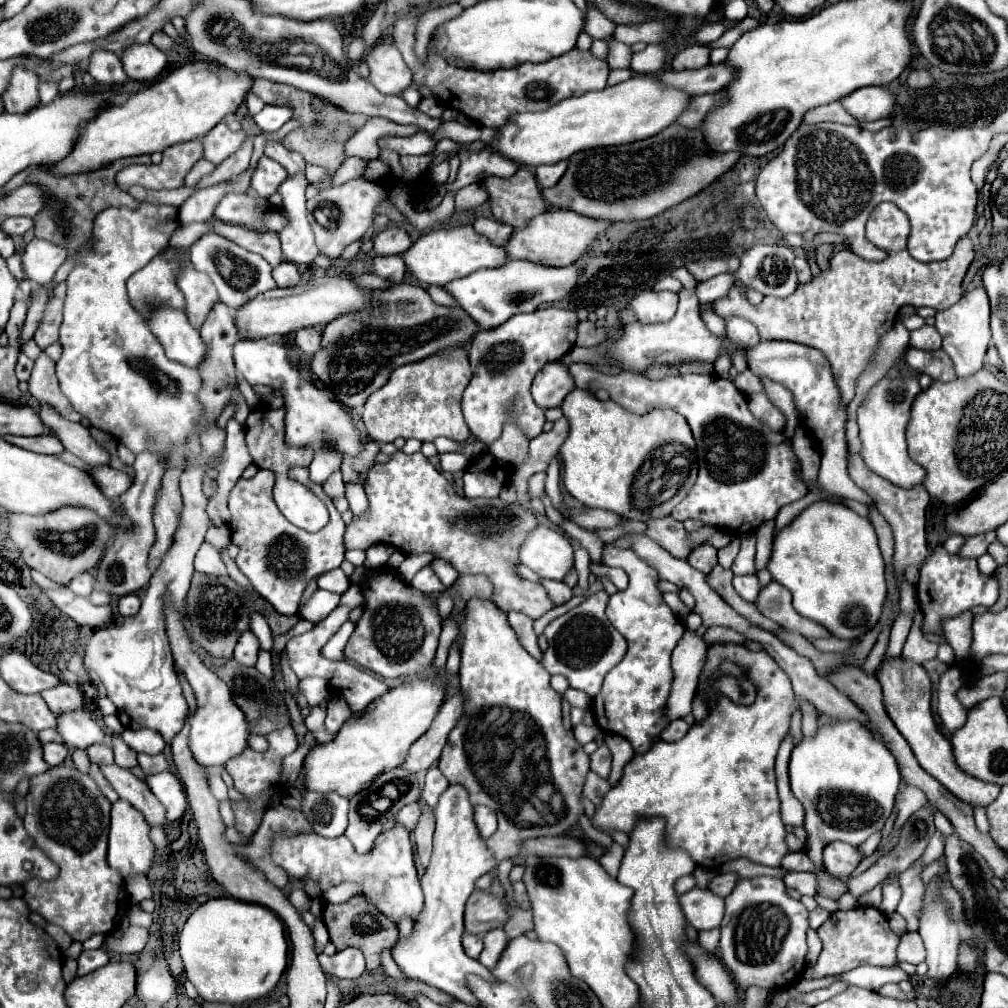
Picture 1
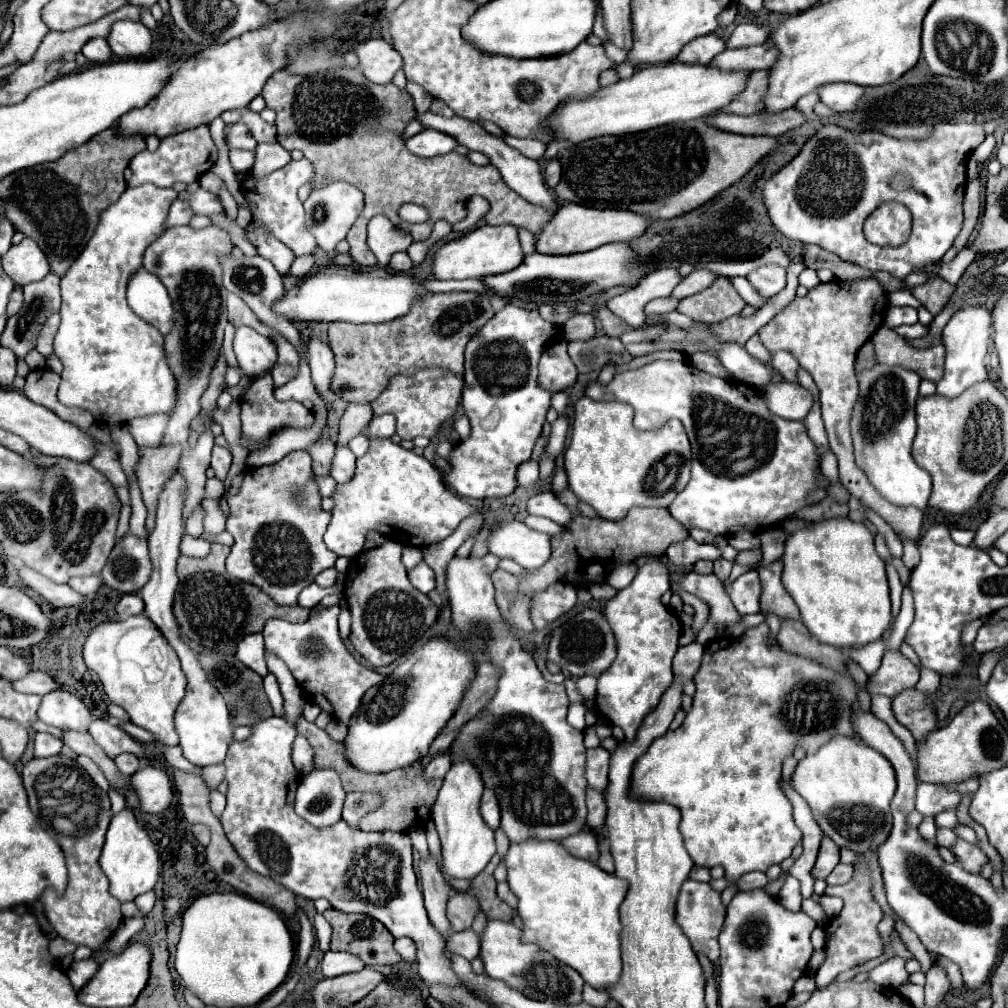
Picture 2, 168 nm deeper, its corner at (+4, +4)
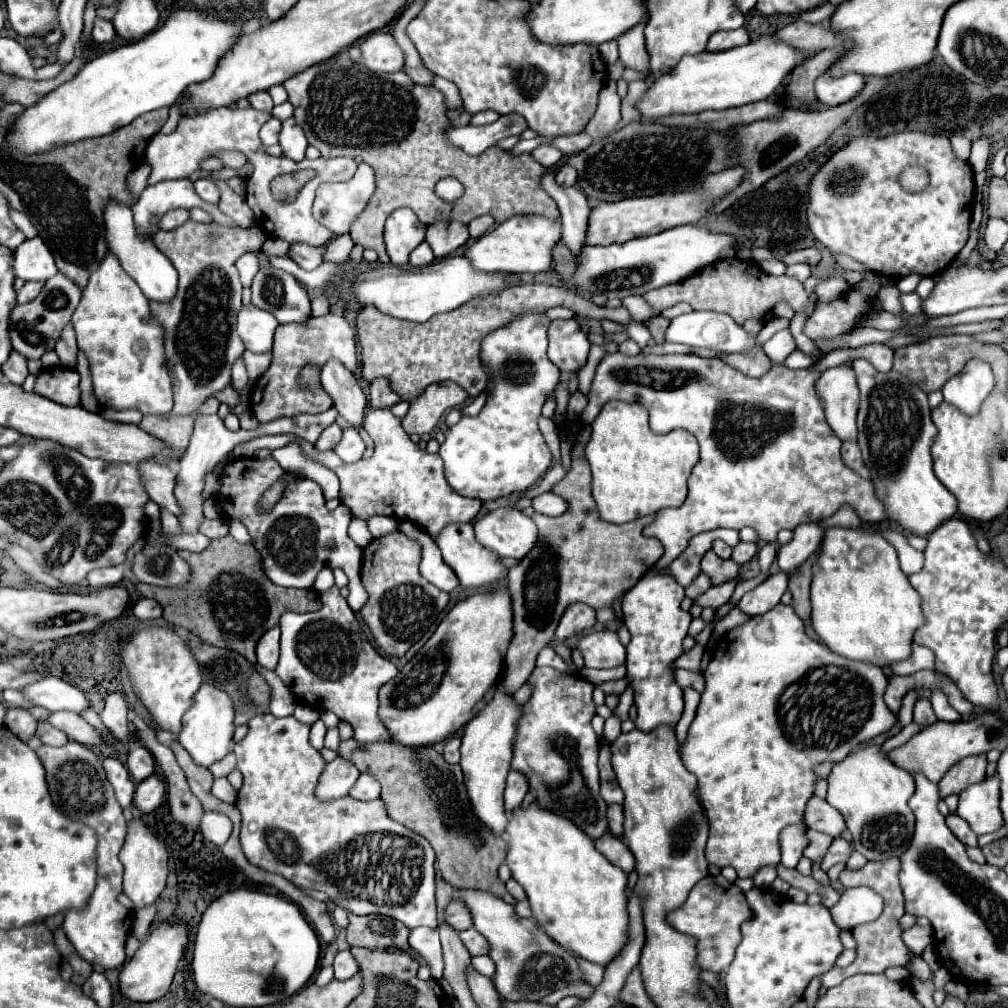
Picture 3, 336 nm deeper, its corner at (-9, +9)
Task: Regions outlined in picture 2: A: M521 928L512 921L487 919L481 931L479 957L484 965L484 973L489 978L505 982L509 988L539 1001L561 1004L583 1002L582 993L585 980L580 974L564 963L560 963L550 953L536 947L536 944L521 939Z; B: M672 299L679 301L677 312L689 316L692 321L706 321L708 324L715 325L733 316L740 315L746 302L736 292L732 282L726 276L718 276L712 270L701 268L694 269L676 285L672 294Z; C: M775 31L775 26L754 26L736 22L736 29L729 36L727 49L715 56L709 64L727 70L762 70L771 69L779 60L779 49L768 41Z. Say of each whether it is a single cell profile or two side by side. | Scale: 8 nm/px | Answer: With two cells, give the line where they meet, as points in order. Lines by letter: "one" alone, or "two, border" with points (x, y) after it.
A: one
B: two, border (719, 277), (701, 291), (686, 296), (679, 301)
C: two, border (767, 41), (747, 45), (727, 49)

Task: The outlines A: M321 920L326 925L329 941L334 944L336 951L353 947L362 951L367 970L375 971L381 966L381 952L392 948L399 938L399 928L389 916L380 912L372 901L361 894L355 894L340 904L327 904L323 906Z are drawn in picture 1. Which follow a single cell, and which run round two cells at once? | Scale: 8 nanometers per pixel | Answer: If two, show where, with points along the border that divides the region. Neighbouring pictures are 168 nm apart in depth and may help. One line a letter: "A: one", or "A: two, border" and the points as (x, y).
A: one

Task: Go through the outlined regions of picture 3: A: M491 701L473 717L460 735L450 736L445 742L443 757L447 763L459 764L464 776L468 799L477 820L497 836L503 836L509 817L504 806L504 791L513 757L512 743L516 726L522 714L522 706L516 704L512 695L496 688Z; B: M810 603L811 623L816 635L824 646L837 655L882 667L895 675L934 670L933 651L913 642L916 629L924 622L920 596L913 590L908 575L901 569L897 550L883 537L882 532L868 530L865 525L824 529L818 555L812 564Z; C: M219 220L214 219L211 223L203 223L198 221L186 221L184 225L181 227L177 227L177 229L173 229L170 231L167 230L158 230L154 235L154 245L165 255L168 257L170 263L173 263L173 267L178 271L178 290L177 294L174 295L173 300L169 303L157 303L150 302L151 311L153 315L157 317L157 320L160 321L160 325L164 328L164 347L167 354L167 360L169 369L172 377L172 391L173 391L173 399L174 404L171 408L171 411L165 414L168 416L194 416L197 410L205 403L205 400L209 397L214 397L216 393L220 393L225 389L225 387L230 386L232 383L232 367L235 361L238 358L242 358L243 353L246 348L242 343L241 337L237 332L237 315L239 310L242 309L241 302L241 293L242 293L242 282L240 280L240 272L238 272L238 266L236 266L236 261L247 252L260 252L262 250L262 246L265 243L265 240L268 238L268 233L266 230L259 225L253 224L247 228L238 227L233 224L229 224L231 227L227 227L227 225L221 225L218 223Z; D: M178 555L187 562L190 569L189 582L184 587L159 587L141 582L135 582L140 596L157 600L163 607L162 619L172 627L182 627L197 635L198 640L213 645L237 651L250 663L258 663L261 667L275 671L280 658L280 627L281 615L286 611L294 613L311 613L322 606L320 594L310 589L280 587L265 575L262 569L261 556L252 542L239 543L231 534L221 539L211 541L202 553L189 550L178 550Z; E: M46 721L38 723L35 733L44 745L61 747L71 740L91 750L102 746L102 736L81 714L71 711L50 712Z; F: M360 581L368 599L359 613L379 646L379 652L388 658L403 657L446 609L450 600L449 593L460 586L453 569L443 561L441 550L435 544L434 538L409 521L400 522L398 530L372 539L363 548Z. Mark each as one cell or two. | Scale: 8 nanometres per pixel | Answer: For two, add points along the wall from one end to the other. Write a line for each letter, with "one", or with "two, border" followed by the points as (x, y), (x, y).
A: two, border (460, 735), (459, 749), (459, 763)
B: two, border (912, 641), (911, 652), (908, 656), (894, 661), (887, 669)
C: one
D: two, border (277, 626), (269, 628), (256, 642), (256, 662)
E: two, border (47, 722), (57, 726), (69, 739)
F: two, border (398, 529), (418, 544), (420, 551), (420, 574), (434, 586), (448, 594)

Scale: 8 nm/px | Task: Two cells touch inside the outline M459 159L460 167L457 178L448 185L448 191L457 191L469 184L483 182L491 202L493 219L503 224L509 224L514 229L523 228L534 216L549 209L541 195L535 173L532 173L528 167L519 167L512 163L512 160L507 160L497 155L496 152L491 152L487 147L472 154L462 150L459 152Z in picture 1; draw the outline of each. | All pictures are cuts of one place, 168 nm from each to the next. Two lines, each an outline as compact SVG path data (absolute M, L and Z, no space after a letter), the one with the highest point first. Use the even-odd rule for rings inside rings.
M487 147L472 154L462 150L459 152L459 159L457 178L448 185L448 191L457 191L469 184L483 182L486 177L490 176L508 178L513 176L519 168L519 165L512 163L512 160L491 152Z
M519 167L508 178L486 177L483 184L489 195L493 219L514 229L523 228L534 216L549 209L541 195L535 173L528 167Z

